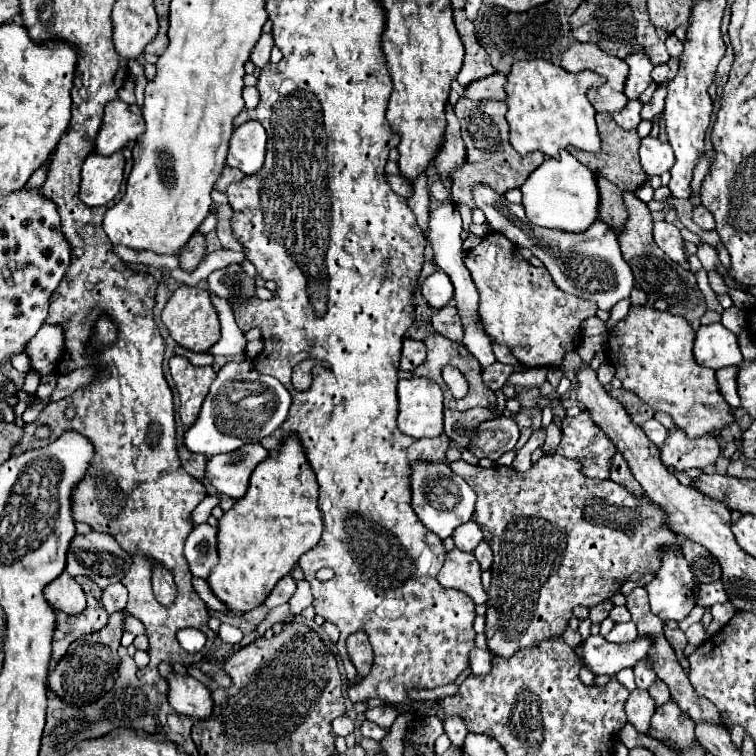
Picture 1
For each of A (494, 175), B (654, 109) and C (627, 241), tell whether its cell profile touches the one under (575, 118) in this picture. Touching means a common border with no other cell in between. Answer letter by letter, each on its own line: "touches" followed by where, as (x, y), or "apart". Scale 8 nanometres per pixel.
A: touches (509, 134)
B: apart
C: apart

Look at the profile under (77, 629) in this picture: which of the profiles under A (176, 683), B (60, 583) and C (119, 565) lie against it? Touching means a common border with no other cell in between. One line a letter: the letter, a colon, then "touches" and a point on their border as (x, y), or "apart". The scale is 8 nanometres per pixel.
A: apart
B: touches (85, 599)
C: touches (92, 580)

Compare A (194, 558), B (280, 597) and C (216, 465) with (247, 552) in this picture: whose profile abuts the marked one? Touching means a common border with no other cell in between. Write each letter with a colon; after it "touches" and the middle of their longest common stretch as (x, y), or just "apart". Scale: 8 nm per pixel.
A: touches (218, 553)
B: touches (274, 586)
C: touches (251, 475)

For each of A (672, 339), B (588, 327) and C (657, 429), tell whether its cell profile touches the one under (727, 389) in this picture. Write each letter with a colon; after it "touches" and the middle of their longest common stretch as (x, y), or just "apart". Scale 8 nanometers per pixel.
A: touches (721, 392)
B: apart
C: apart

